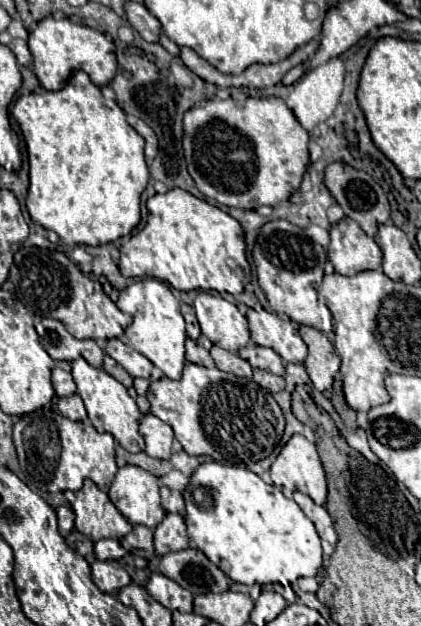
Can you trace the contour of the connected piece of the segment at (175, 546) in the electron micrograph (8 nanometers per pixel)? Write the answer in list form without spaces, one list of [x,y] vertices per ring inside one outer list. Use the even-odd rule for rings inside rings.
[[[167,513],[165,519],[155,529],[155,553],[167,555],[171,551],[181,551],[189,547],[189,535],[185,521],[177,513]]]

